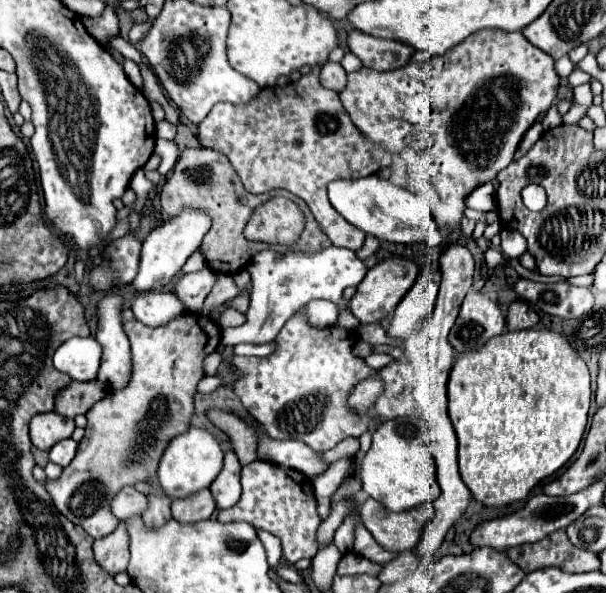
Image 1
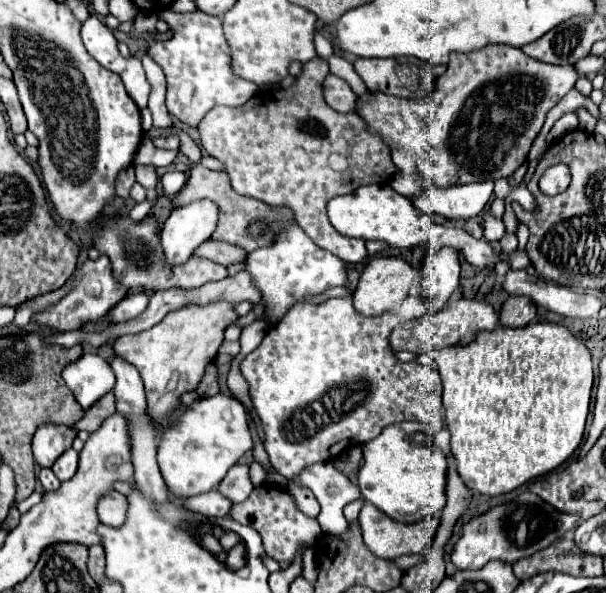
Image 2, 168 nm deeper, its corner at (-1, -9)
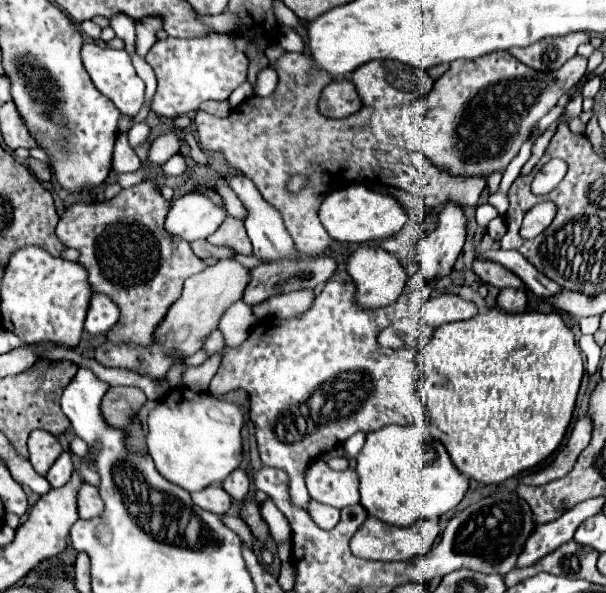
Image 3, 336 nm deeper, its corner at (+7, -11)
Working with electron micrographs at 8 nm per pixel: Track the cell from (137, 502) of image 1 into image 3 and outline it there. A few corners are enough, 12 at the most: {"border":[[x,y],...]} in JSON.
{"border":[[82,482],[78,490],[78,516],[102,514],[98,488]]}

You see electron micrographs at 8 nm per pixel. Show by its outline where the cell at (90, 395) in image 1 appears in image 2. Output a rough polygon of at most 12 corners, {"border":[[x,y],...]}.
{"border":[[104,394],[74,424],[96,432],[116,412],[114,394]]}

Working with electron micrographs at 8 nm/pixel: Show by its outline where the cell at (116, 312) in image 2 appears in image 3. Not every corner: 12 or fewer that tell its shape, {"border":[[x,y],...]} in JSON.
{"border":[[94,294],[84,328],[106,334],[118,322],[118,306],[106,294]]}

